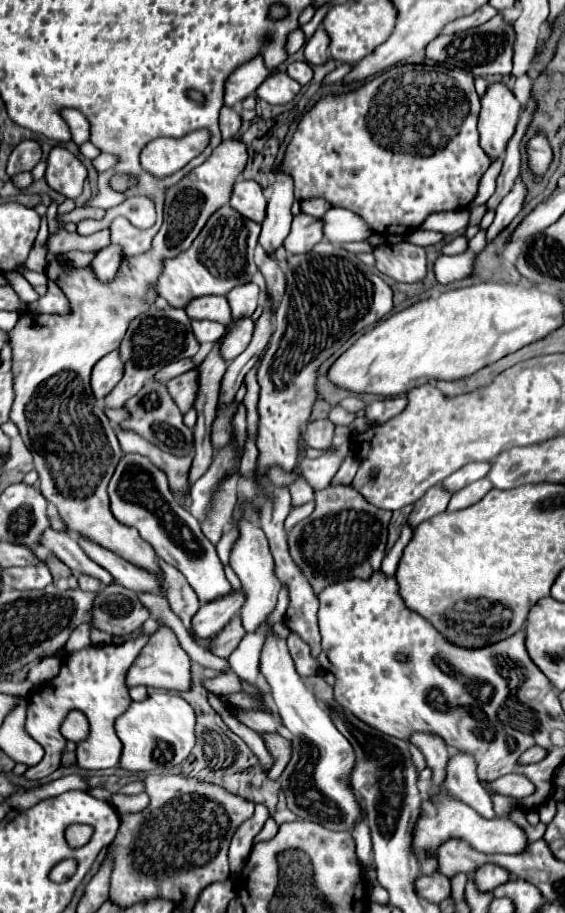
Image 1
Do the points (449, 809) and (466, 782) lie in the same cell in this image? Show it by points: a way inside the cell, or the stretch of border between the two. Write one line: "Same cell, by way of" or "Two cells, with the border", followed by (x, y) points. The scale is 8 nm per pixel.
Two cells, with the border (447, 794), (451, 795), (455, 800), (464, 802), (467, 806), (473, 808), (475, 812), (483, 816), (483, 818), (493, 819), (496, 817)

